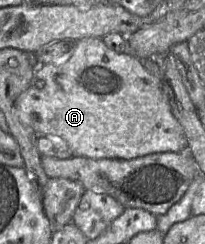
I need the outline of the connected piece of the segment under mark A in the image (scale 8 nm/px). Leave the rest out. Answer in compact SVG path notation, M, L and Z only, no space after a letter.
M84 38L75 42L73 53L65 62L39 65L35 70L29 87L18 97L16 109L20 120L36 135L63 140L68 145L73 157L132 160L153 153L188 151L188 142L183 128L172 113L168 98L163 91L162 83L142 66L139 58L131 54L112 51L105 46L100 38Z

